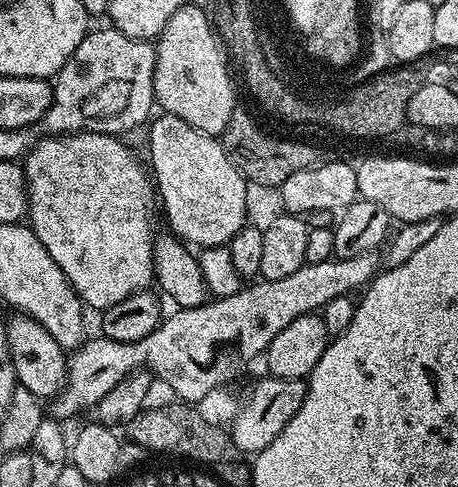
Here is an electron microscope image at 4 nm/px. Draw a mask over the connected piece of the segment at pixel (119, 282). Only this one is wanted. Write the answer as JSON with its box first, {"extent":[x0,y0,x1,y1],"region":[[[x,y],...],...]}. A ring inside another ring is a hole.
{"extent":[22,131,158,313],"region":[[[80,131],[77,135],[44,135],[33,142],[30,153],[22,160],[28,182],[26,219],[32,232],[42,245],[46,245],[46,253],[58,261],[81,303],[89,308],[97,307],[100,313],[110,305],[118,305],[118,301],[126,301],[126,297],[134,293],[151,288],[154,283],[152,218],[158,215],[158,191],[152,185],[144,187],[150,183],[149,172],[124,142],[115,135],[93,131]]]}

